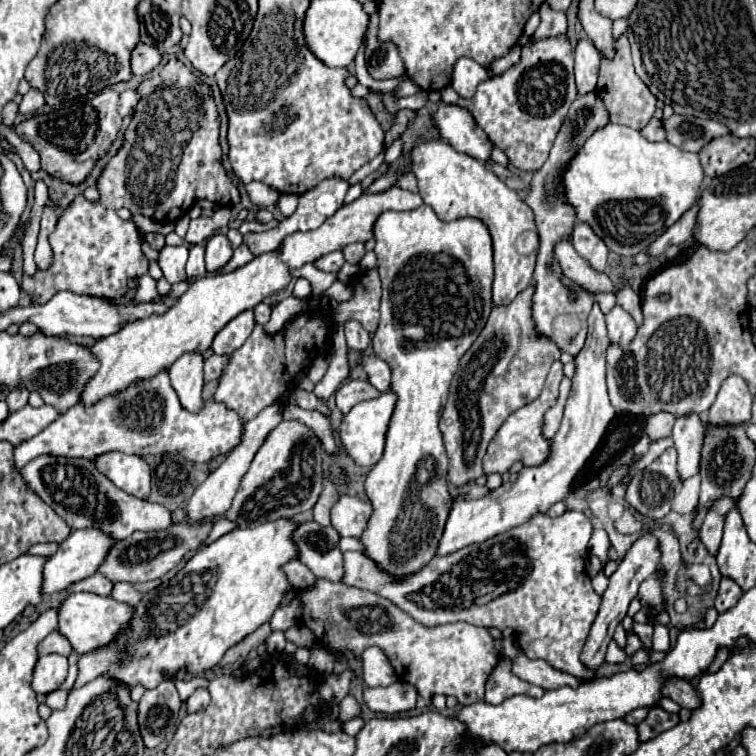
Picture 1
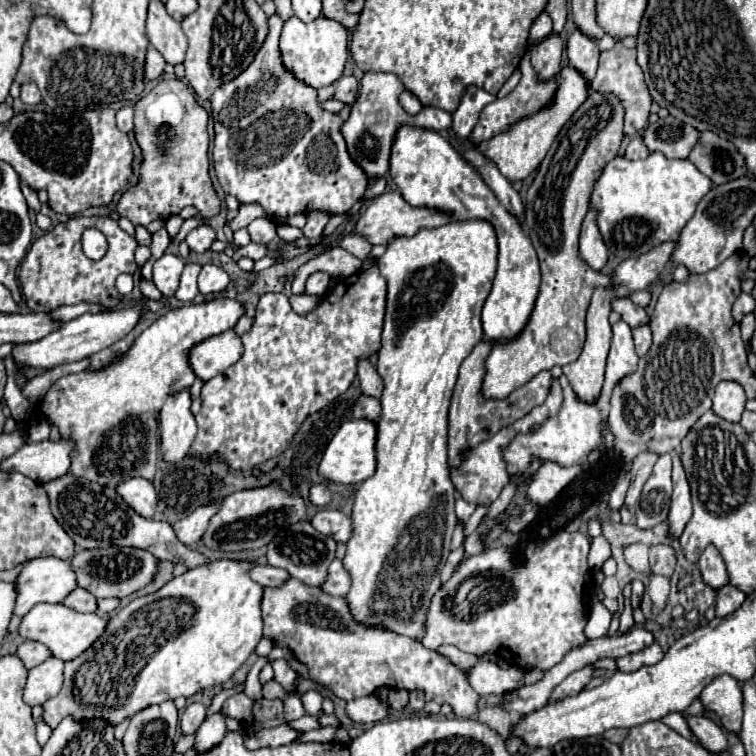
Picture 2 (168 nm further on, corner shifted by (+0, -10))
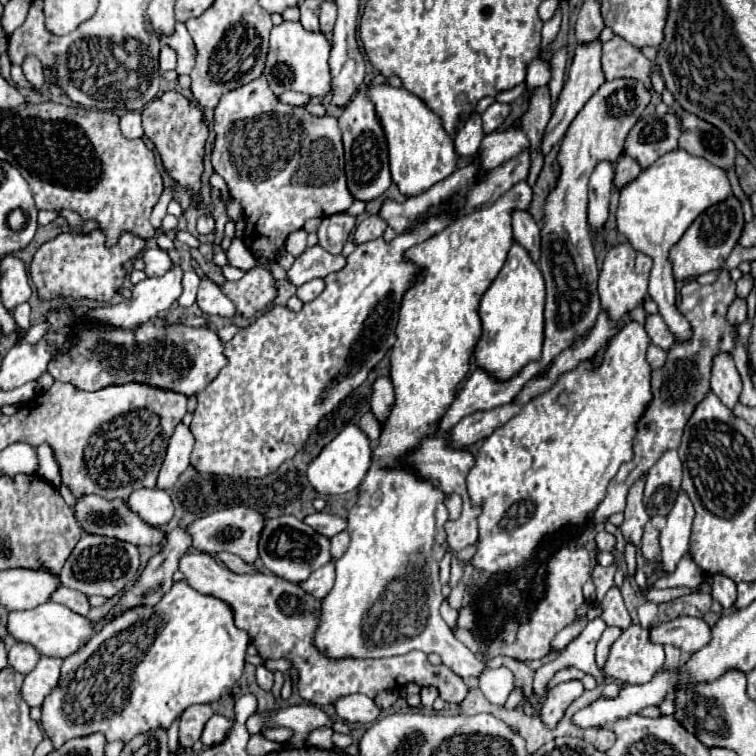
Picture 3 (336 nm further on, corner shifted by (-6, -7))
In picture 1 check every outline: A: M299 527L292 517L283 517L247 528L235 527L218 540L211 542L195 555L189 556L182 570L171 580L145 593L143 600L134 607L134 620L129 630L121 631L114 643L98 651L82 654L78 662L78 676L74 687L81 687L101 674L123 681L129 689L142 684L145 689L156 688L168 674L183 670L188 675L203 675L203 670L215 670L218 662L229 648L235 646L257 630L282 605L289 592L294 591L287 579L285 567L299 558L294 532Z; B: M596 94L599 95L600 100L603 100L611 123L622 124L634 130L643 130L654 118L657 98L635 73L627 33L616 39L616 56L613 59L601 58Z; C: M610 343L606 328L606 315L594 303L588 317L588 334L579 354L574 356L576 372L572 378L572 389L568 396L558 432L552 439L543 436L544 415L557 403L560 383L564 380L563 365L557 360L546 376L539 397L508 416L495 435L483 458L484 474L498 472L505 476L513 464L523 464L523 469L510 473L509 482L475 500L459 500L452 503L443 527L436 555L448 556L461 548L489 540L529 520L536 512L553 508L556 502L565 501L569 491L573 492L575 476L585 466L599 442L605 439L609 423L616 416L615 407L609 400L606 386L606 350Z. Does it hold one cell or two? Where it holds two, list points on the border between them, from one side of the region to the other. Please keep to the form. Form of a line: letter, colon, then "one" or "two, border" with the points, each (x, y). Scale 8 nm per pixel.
A: one
B: one
C: two, border (552, 439), (550, 441), (550, 453), (540, 464), (523, 467)

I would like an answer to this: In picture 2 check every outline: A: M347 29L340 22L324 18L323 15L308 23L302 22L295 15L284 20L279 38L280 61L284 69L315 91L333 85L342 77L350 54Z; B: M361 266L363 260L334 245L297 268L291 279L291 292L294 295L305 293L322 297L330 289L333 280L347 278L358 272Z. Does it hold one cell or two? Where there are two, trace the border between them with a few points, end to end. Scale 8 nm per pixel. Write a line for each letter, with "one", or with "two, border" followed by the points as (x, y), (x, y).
A: one
B: two, border (333, 279), (326, 272), (315, 271), (305, 281), (304, 292)

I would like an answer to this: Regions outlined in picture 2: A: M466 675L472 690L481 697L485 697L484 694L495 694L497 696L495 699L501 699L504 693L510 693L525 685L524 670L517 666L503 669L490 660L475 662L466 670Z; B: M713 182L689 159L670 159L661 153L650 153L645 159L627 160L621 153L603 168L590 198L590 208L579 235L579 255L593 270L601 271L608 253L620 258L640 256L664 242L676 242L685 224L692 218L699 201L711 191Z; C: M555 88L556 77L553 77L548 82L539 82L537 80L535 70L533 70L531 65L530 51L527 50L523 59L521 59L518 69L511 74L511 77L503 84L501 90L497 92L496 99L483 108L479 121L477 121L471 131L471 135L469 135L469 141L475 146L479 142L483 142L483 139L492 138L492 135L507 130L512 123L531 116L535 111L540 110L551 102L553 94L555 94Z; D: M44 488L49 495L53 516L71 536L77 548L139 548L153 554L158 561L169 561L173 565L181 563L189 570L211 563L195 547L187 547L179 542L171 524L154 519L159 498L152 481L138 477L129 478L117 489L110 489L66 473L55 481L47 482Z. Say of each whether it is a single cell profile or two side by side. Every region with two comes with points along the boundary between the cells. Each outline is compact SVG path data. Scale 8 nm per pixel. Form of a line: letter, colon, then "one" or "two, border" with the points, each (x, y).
A: one
B: two, border (590, 207), (597, 210), (597, 224), (608, 252)
C: two, border (519, 69), (521, 75), (513, 89), (496, 99)
D: two, border (116, 489), (115, 491), (135, 511), (144, 517), (153, 519)

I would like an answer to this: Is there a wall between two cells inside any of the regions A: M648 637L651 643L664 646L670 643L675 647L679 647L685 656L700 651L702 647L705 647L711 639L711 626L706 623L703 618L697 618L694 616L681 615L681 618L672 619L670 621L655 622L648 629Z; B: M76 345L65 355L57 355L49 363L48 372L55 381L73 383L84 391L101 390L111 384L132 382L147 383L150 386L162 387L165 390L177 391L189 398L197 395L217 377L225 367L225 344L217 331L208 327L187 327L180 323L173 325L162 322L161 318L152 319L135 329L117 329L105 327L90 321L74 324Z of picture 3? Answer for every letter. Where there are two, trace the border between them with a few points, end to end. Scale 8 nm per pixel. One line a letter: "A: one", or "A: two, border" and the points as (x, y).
A: one
B: one

